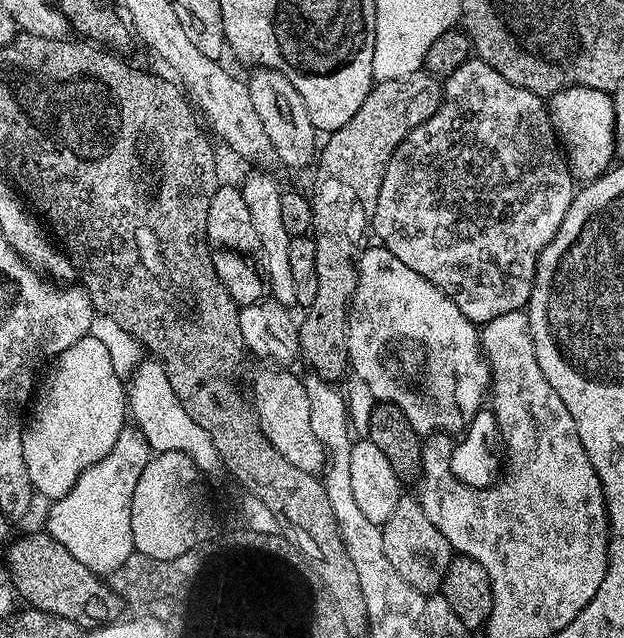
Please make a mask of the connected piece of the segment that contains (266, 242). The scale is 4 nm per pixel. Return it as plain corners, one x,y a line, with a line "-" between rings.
256,169
253,175
245,177
242,190
246,197
246,206
250,209
250,221
258,233
260,260
268,278
268,294
271,298
277,299
283,307
291,308
296,303
294,272
290,270
289,256
293,235
286,233
286,224
282,222
281,184
276,184
275,177
267,175
264,169

